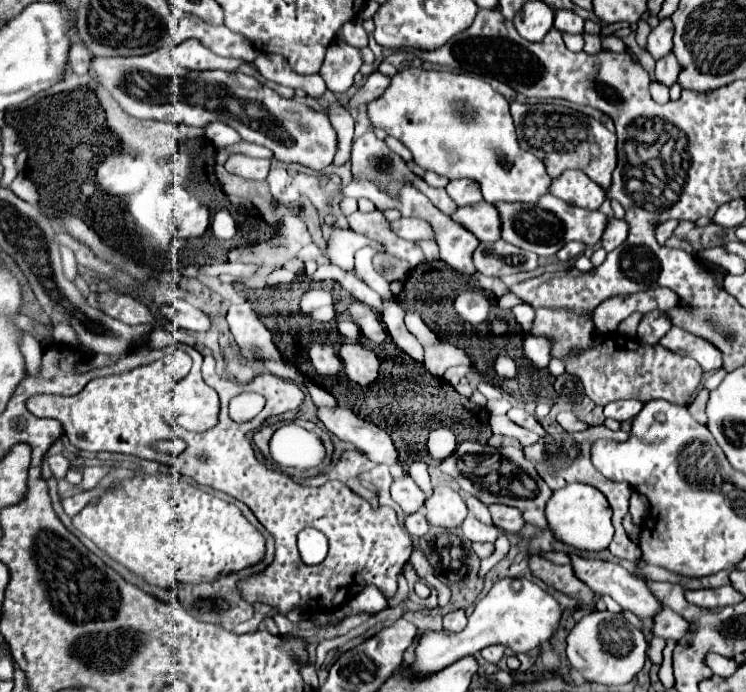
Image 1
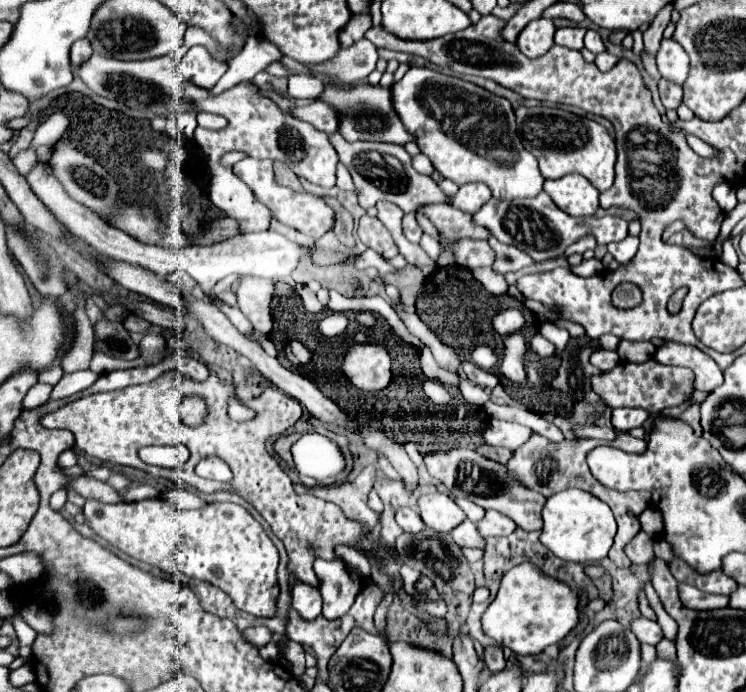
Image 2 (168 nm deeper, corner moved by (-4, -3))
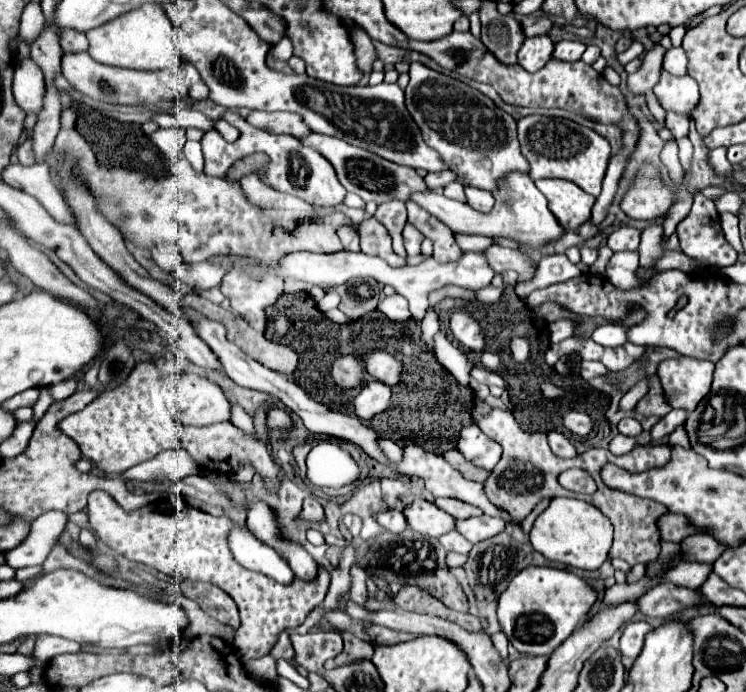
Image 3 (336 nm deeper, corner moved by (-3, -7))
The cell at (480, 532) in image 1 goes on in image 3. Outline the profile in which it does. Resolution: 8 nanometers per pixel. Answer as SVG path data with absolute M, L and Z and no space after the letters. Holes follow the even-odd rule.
M451 530L451 532L447 532L447 534L443 534L441 538L439 538L439 542L451 552L461 552L461 554L469 554L471 552L471 548L473 548L473 544L471 542L467 542L459 532L455 532L455 530Z

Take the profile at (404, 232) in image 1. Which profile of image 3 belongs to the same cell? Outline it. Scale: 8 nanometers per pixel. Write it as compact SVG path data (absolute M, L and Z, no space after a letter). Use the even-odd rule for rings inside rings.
M405 224L403 230L403 238L405 238L405 250L409 256L417 256L421 252L421 242L423 242L423 234L413 226L413 224Z

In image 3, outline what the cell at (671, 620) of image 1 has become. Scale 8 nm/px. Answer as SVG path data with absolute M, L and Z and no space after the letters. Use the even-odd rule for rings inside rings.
M633 620L633 622L629 622L625 626L625 630L623 630L623 636L621 636L621 652L623 652L623 656L637 658L641 648L643 648L645 636L649 632L653 632L653 626L647 620Z

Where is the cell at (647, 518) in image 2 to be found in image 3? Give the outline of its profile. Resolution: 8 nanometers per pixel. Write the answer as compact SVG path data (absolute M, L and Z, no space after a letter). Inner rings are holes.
M663 514L657 520L657 530L661 540L665 542L681 542L681 538L691 536L691 528L687 528L687 520L675 514Z

